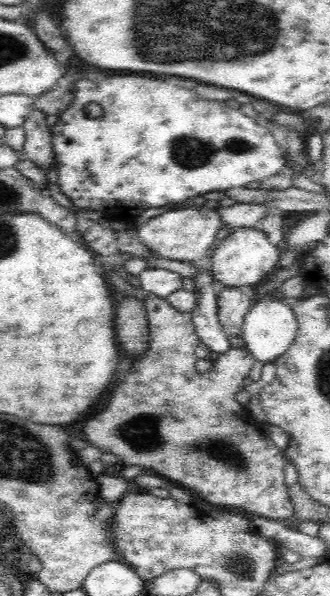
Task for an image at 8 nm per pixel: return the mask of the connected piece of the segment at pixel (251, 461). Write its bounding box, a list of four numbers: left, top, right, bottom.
[82,292,294,524]

